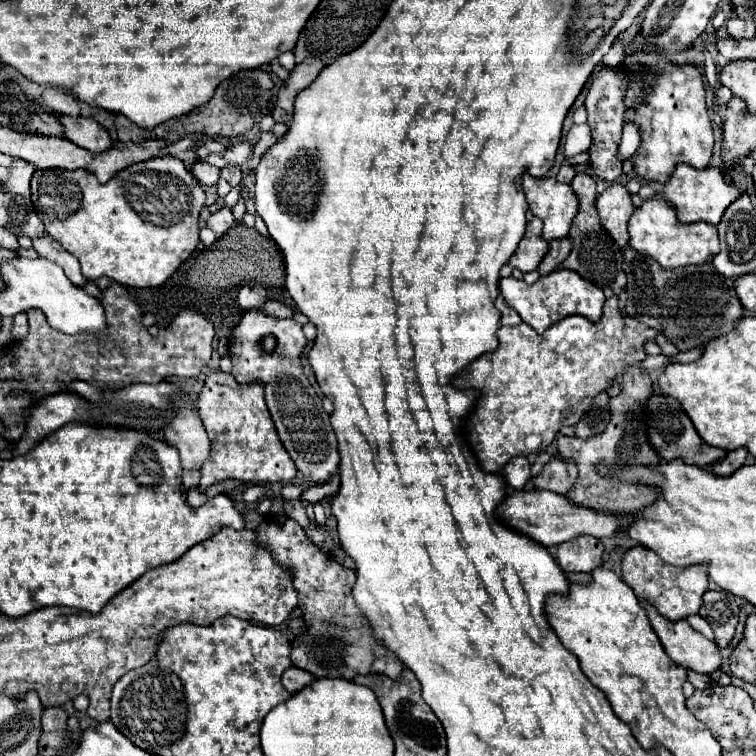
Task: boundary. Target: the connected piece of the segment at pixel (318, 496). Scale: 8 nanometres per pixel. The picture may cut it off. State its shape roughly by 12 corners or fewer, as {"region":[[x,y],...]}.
{"region":[[311,486],[301,494],[301,500],[311,504],[325,498],[321,486]]}

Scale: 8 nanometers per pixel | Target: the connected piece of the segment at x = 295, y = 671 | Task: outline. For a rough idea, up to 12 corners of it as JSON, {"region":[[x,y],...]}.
{"region":[[299,668],[283,672],[283,686],[291,694],[309,686],[315,676]]}

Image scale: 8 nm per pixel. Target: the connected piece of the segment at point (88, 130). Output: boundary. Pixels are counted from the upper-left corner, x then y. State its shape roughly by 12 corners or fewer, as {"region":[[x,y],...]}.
{"region":[[61,116],[65,138],[91,152],[113,146],[109,132],[93,118]]}

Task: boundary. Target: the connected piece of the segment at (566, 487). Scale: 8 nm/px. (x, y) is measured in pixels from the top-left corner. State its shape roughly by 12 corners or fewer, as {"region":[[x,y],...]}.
{"region":[[553,456],[533,478],[535,488],[567,494],[579,470],[573,460]]}

